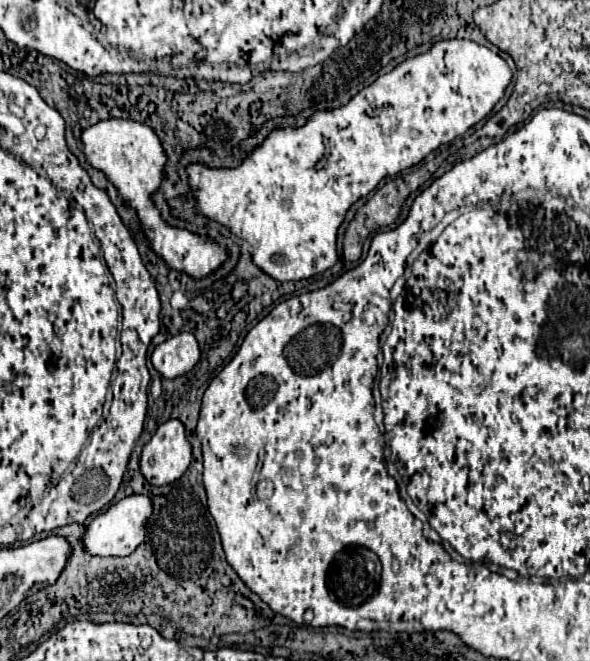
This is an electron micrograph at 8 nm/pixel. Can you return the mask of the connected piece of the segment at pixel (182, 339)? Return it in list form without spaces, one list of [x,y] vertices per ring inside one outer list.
[[[180,332],[174,338],[158,344],[152,352],[152,364],[164,378],[176,378],[194,368],[200,360],[198,340],[190,332]]]

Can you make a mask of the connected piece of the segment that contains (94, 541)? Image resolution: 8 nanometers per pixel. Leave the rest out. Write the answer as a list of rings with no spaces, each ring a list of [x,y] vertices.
[[[132,494],[112,504],[106,512],[98,514],[84,530],[82,544],[84,544],[86,554],[90,556],[128,556],[132,554],[138,548],[138,544],[144,540],[146,522],[150,514],[152,514],[150,498],[142,494]]]

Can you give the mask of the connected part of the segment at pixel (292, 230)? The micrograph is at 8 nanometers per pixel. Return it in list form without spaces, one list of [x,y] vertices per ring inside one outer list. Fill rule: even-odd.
[[[454,38],[454,40],[440,40],[436,42],[428,52],[424,54],[418,54],[414,58],[408,58],[404,60],[402,64],[398,64],[394,70],[390,70],[388,74],[376,78],[374,84],[362,88],[348,104],[344,106],[338,106],[338,108],[332,108],[332,110],[318,110],[316,114],[312,114],[312,118],[306,120],[304,126],[300,128],[276,128],[272,130],[266,140],[262,144],[258,144],[252,152],[250,152],[250,158],[242,160],[238,166],[234,168],[212,168],[212,166],[200,166],[200,162],[194,162],[194,164],[188,164],[186,166],[186,174],[188,174],[188,186],[190,186],[190,192],[184,196],[186,200],[190,202],[196,202],[196,212],[214,220],[214,222],[220,222],[222,226],[226,226],[234,236],[246,240],[250,246],[252,246],[252,262],[264,272],[268,274],[270,278],[274,280],[304,280],[304,278],[310,278],[318,272],[324,272],[328,270],[330,266],[334,266],[338,254],[336,254],[336,232],[338,232],[338,226],[342,224],[348,208],[362,196],[366,196],[368,192],[372,192],[378,182],[386,176],[394,176],[414,164],[418,164],[420,160],[424,160],[432,150],[436,150],[440,144],[446,144],[446,142],[452,142],[456,136],[462,136],[468,128],[472,128],[474,124],[478,124],[494,106],[496,102],[504,96],[504,90],[506,86],[510,84],[510,78],[512,78],[512,72],[510,72],[510,66],[496,54],[492,52],[490,48],[486,46],[480,46],[472,40],[460,40],[460,38]]]

